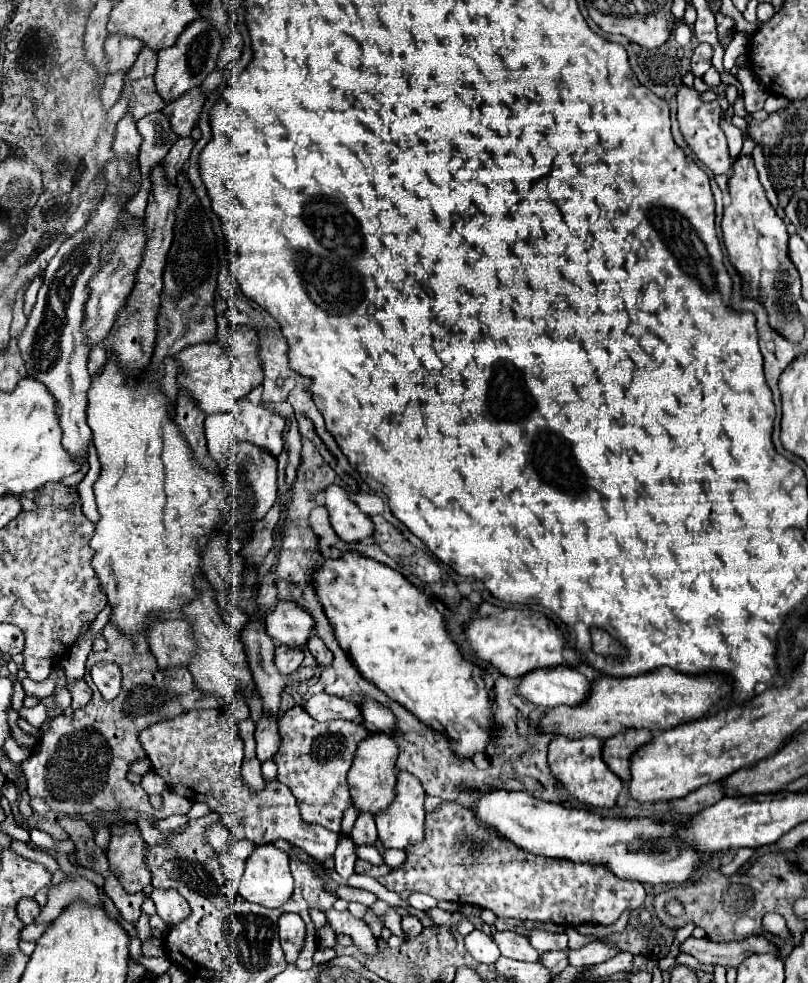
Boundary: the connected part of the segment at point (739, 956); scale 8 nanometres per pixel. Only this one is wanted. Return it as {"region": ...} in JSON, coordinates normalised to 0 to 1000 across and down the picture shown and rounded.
{"region":[[[934,950],[929,954],[915,958],[882,958],[875,954],[858,954],[853,952],[843,960],[843,968],[850,968],[868,977],[870,981],[892,981],[892,983],[915,983],[922,975],[944,968],[962,968],[964,964],[952,958],[947,952]]]}

